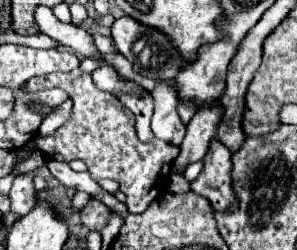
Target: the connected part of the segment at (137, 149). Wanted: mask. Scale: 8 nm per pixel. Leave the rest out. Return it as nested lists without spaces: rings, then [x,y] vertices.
[[[73,69],[69,73],[51,73],[43,77],[33,77],[25,91],[45,91],[59,87],[67,91],[73,101],[73,113],[67,123],[55,129],[53,135],[35,137],[35,149],[55,161],[73,161],[81,159],[89,167],[95,179],[113,179],[119,183],[119,189],[127,195],[125,207],[129,213],[143,213],[153,199],[165,193],[167,177],[171,173],[171,163],[179,153],[179,147],[171,143],[163,143],[159,139],[151,139],[141,143],[135,133],[135,117],[127,111],[119,99],[107,91],[99,91],[91,75],[83,69]]]

